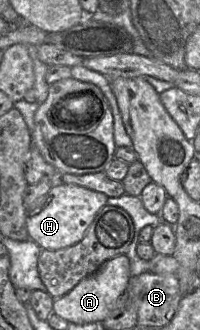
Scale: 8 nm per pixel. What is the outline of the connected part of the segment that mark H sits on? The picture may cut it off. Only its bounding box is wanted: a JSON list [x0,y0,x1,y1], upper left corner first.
[26,183,107,250]

